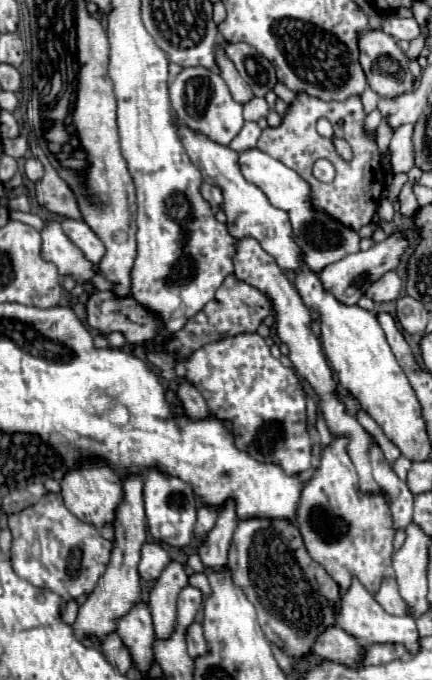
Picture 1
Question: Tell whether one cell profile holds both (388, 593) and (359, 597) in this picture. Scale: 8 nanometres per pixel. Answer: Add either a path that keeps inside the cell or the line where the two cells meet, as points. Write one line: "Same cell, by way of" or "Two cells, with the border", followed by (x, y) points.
Two cells, with the border (374, 595), (375, 600), (377, 600), (377, 602), (381, 606), (383, 606), (383, 608), (389, 614), (395, 616), (412, 615)

